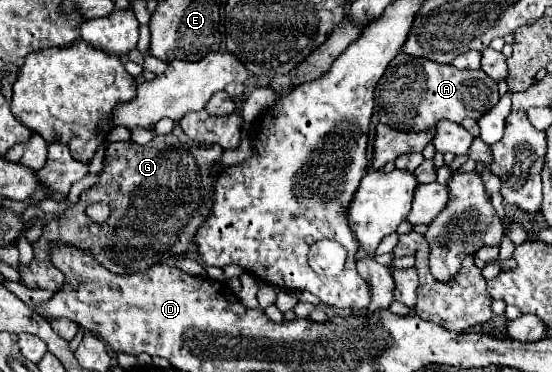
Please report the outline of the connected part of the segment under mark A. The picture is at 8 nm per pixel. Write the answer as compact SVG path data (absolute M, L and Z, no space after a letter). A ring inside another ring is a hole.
M398 53L394 61L388 65L386 73L378 81L376 101L380 105L380 123L396 129L396 131L428 131L434 127L438 119L448 119L462 123L464 119L478 119L486 111L490 111L500 99L498 85L490 79L482 69L476 71L460 71L454 65L442 65L424 57L410 57L406 53Z

